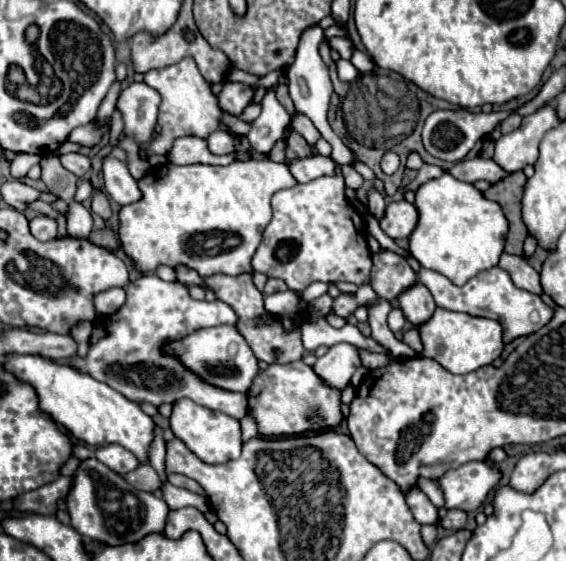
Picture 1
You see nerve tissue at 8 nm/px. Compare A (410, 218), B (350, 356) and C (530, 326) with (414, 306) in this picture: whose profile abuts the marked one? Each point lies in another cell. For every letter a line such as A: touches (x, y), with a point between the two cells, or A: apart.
A: apart
B: apart
C: touches (428, 291)

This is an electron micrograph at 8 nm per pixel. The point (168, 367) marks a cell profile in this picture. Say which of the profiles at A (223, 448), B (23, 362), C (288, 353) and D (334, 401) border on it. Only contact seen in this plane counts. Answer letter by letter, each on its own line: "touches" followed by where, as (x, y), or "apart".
A: touches (207, 408)
B: touches (102, 382)
C: touches (230, 308)
D: touches (247, 404)

